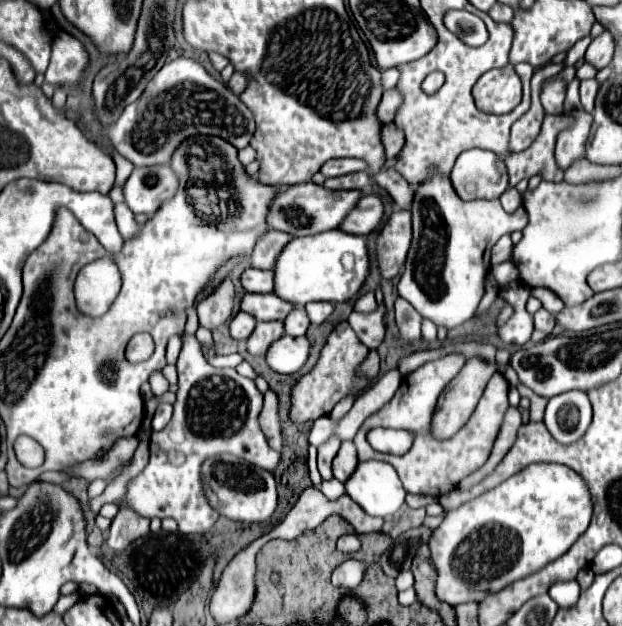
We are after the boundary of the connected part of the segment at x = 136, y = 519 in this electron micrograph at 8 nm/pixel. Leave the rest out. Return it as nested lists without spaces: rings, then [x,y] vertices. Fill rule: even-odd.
[[[121,506],[117,516],[113,518],[113,524],[109,528],[107,546],[111,550],[123,550],[127,548],[135,538],[149,534],[149,518],[143,518],[135,514],[131,508]]]

